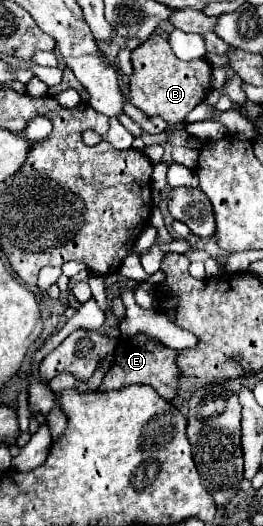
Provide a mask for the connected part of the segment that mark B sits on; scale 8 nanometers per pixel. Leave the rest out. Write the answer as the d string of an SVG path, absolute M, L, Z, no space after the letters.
M152 34L144 44L132 50L132 66L134 74L130 76L130 102L140 108L148 116L160 116L168 124L182 124L186 114L204 102L212 92L212 66L206 58L198 60L178 60L170 48L170 42L160 36Z

